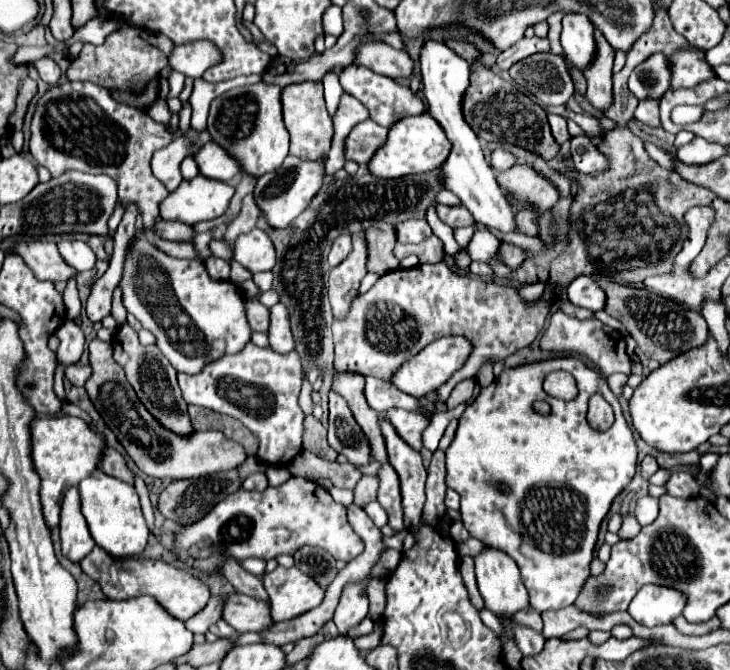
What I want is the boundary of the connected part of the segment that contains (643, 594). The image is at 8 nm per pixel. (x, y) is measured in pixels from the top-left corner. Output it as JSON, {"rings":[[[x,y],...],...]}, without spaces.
{"rings":[[[648,584],[630,602],[628,614],[642,626],[660,626],[670,624],[676,616],[682,614],[686,596],[674,588],[664,588],[658,584]]]}

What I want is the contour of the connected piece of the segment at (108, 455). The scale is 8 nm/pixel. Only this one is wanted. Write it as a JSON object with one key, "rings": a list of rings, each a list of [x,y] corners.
{"rings":[[[104,446],[104,452],[102,452],[102,460],[98,464],[98,470],[114,476],[114,478],[120,478],[128,484],[134,484],[134,474],[130,472],[130,468],[126,466],[124,458],[110,446]]]}

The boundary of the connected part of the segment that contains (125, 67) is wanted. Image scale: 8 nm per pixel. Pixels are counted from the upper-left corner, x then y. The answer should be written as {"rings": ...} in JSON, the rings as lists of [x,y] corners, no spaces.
{"rings":[[[124,24],[120,30],[112,32],[104,44],[94,46],[94,44],[84,44],[80,56],[70,62],[66,70],[68,80],[88,80],[94,84],[100,84],[108,92],[112,92],[112,98],[120,100],[122,104],[148,110],[156,100],[158,100],[158,82],[160,82],[160,70],[166,68],[168,58],[152,44],[148,44],[142,36],[140,30]]]}

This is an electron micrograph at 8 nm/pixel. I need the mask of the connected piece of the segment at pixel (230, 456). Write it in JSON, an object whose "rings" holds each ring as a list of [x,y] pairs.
{"rings":[[[92,340],[90,346],[90,366],[92,366],[92,376],[86,382],[86,392],[106,422],[106,426],[116,434],[118,442],[126,448],[128,456],[134,460],[134,464],[148,476],[154,478],[170,478],[170,480],[180,480],[180,478],[200,478],[200,476],[210,476],[216,472],[226,472],[236,466],[240,466],[246,460],[244,448],[240,444],[224,438],[222,432],[210,430],[210,432],[194,432],[188,438],[176,436],[174,432],[162,428],[154,416],[140,404],[134,388],[128,384],[124,370],[120,364],[114,362],[112,358],[112,344],[102,342],[102,340]]]}

